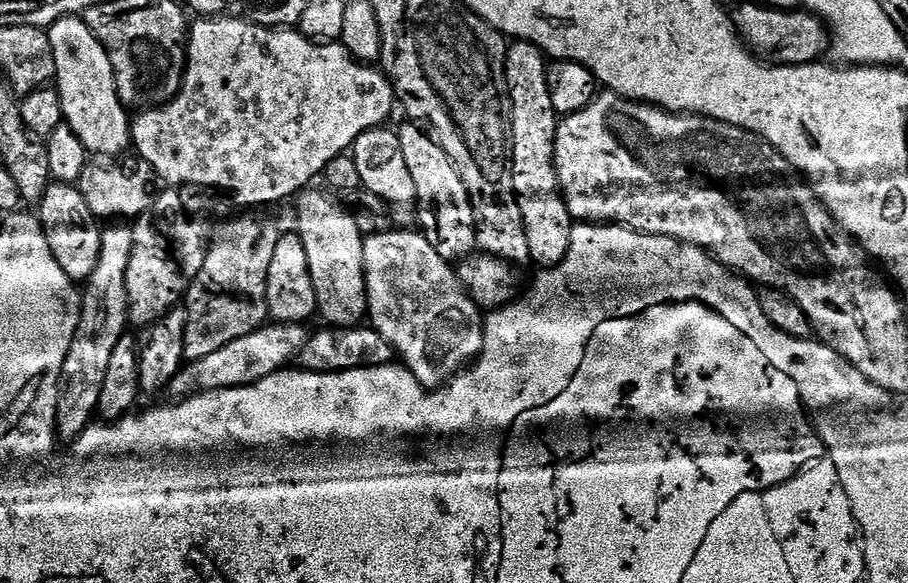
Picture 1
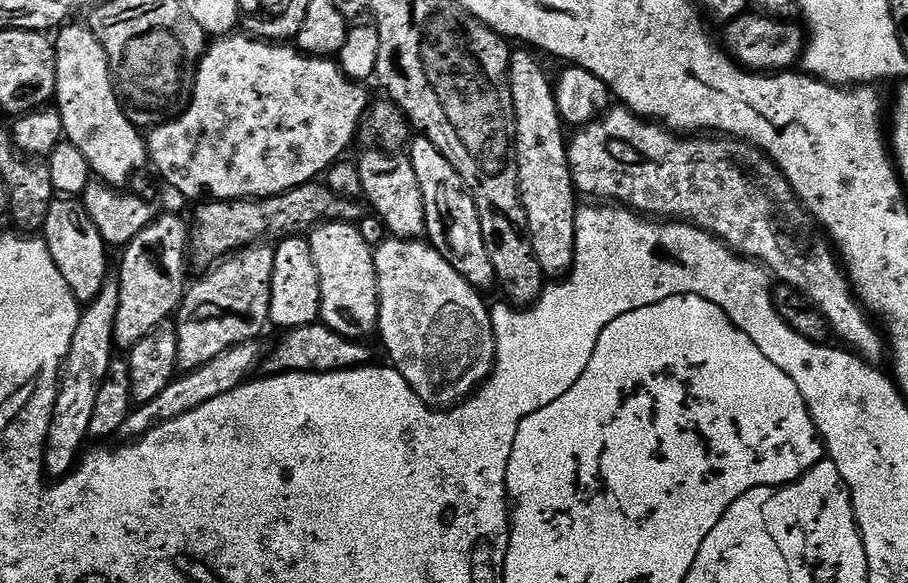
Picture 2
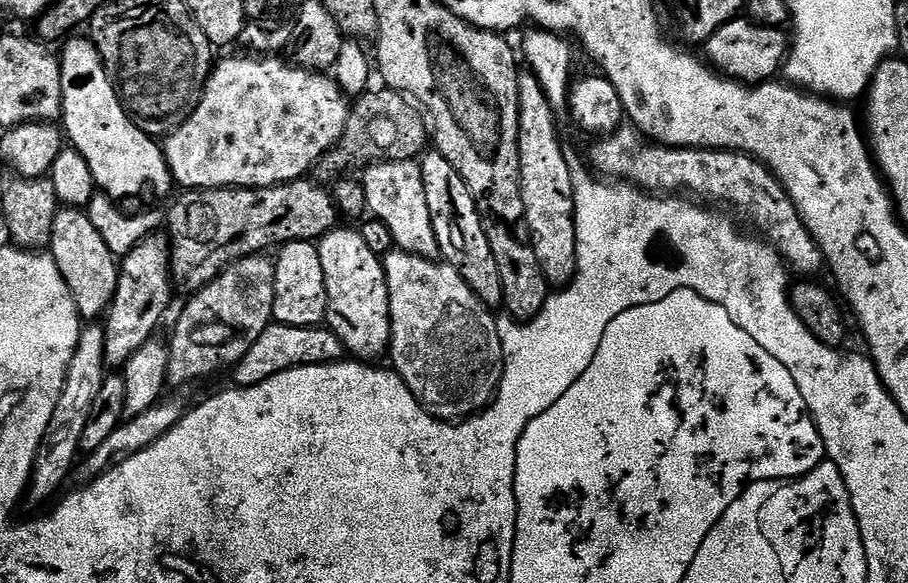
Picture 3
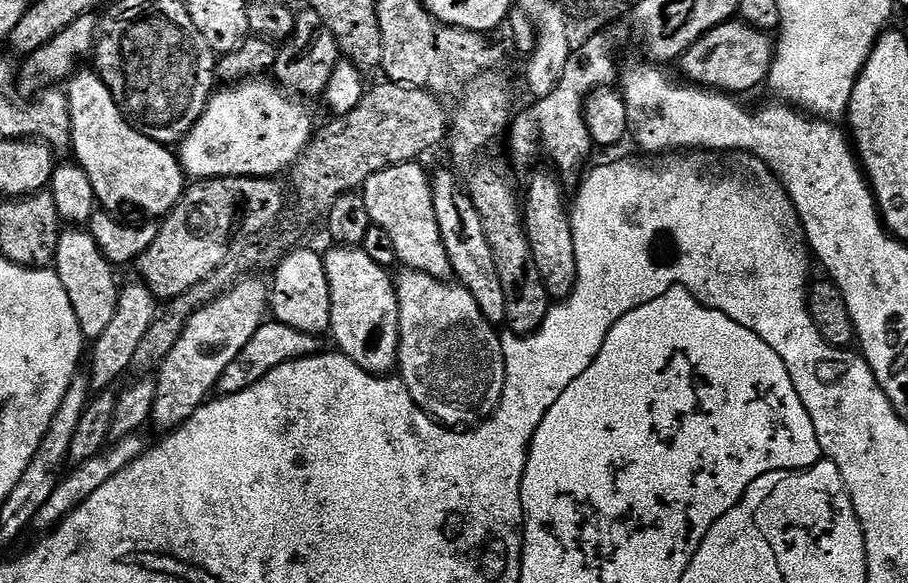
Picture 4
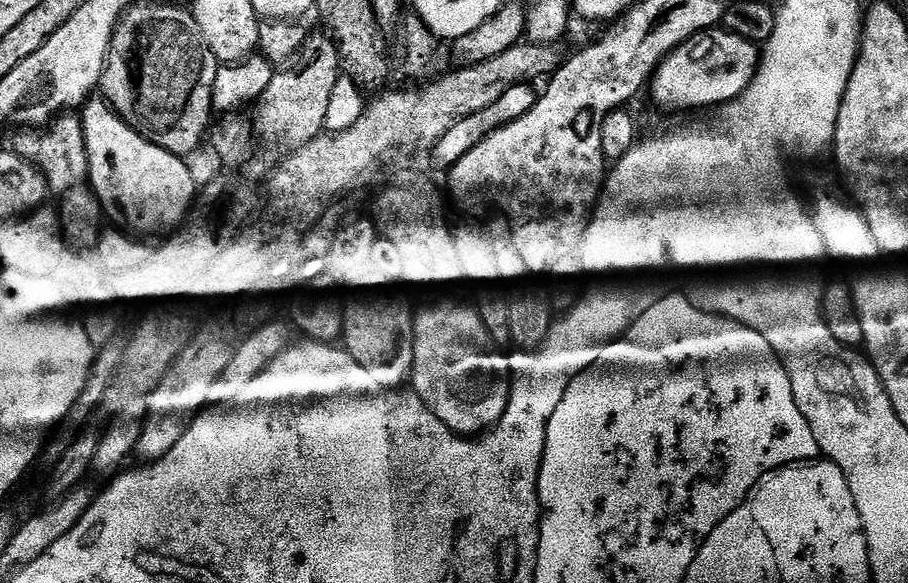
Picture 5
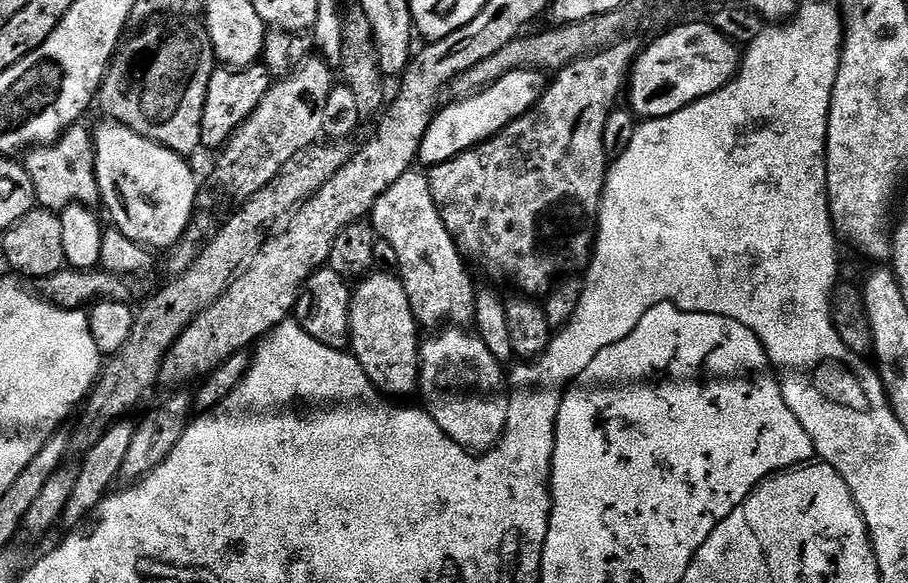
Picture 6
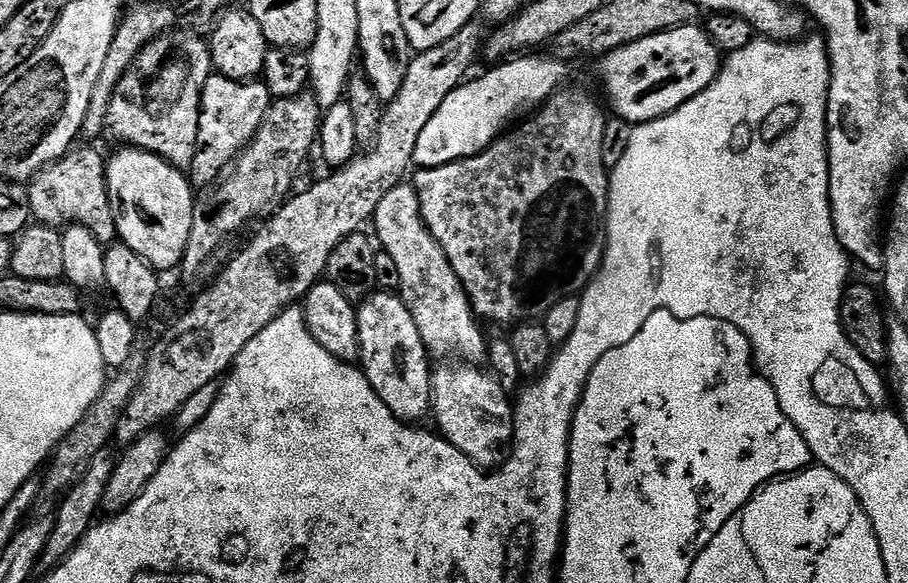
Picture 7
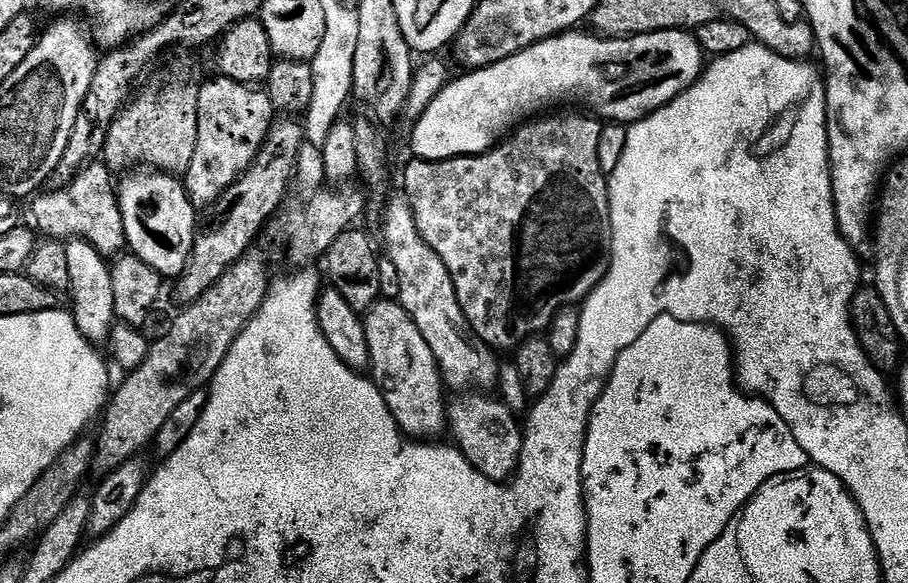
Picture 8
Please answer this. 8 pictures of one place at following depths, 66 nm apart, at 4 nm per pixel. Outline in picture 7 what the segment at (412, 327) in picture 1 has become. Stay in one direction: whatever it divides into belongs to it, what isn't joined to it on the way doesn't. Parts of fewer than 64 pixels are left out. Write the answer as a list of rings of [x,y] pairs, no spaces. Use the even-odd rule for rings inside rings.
[[[444,362],[432,370],[432,411],[436,416],[435,427],[439,435],[449,440],[459,452],[466,454],[472,463],[481,470],[492,470],[504,463],[512,446],[512,413],[513,401],[509,393],[502,390],[498,380],[491,371],[475,364],[463,362]]]

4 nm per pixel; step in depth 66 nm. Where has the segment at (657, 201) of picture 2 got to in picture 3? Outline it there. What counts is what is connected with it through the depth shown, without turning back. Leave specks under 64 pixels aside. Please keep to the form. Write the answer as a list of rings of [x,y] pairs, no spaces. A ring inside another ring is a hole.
[[[621,126],[621,128],[619,128],[618,131],[612,133],[612,135],[597,139],[595,143],[596,145],[594,145],[592,148],[593,165],[591,164],[591,167],[595,169],[595,171],[599,173],[601,177],[615,178],[617,181],[620,182],[634,184],[637,188],[649,194],[676,194],[679,193],[676,191],[681,188],[681,190],[684,191],[681,193],[691,194],[693,197],[701,196],[701,198],[696,198],[699,198],[701,201],[704,202],[712,202],[708,200],[725,200],[726,203],[733,204],[733,206],[736,207],[736,212],[738,215],[745,216],[745,218],[748,219],[749,222],[757,228],[757,230],[755,229],[755,231],[759,233],[759,235],[763,237],[763,239],[767,241],[767,243],[771,244],[777,252],[779,252],[782,259],[784,259],[784,263],[788,265],[789,269],[791,269],[793,273],[801,272],[801,274],[804,275],[801,277],[808,278],[811,277],[808,276],[811,274],[811,272],[816,272],[819,270],[820,264],[822,268],[820,247],[816,244],[816,239],[814,239],[814,237],[810,234],[810,230],[808,229],[808,227],[804,225],[804,220],[798,214],[798,210],[794,206],[794,202],[791,200],[791,198],[788,197],[788,195],[786,194],[786,190],[780,184],[779,180],[776,179],[775,174],[770,171],[769,168],[767,168],[764,164],[760,163],[760,161],[757,160],[756,157],[747,156],[745,152],[730,152],[727,150],[717,150],[715,148],[665,148],[663,144],[655,143],[649,140],[647,136],[643,136],[642,133],[637,128],[635,128],[635,126]]]

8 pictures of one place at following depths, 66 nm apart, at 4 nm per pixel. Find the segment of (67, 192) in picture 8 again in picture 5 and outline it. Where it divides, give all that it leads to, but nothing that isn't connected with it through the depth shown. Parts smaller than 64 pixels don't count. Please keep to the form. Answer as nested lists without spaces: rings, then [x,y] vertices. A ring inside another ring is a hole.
[[[68,110],[55,117],[47,126],[16,130],[12,136],[11,151],[28,160],[46,178],[48,191],[63,194],[81,187],[88,180],[88,151],[84,138],[83,119],[75,111]]]

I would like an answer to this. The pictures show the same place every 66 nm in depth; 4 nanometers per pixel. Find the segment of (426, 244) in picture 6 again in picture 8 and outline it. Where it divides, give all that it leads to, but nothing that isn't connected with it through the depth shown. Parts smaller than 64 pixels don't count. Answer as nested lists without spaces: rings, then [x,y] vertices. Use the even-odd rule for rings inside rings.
[[[397,194],[387,201],[383,228],[383,251],[394,262],[401,279],[401,296],[398,302],[411,314],[414,326],[418,326],[418,334],[426,338],[426,346],[430,346],[434,354],[445,385],[449,389],[457,388],[457,393],[460,394],[469,390],[495,389],[500,370],[497,353],[481,342],[472,331],[470,322],[466,322],[466,314],[462,314],[462,306],[458,306],[454,282],[446,265],[442,263],[442,258],[438,258],[438,254],[434,254],[434,250],[426,246],[418,230],[418,222],[414,222],[414,210],[407,196]]]

